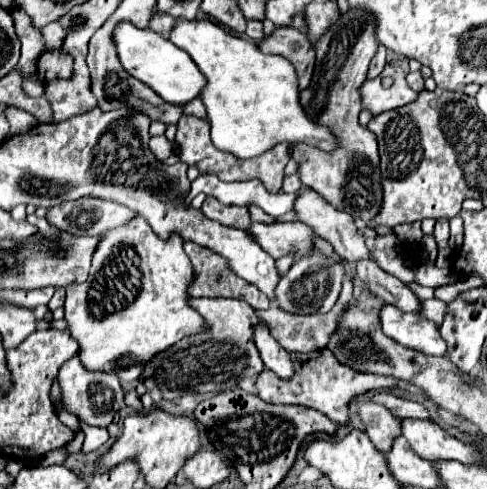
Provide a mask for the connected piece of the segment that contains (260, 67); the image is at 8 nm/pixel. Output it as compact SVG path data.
M176 19L170 41L184 49L206 77L200 101L212 123L212 143L216 149L232 153L238 159L256 157L276 143L306 143L332 151L336 139L330 129L312 123L298 103L298 81L290 61L278 55L266 55L252 39L242 39L220 25L202 19Z

